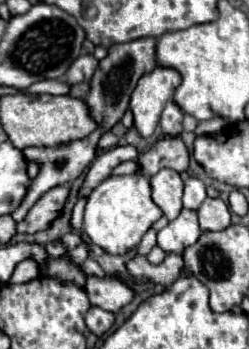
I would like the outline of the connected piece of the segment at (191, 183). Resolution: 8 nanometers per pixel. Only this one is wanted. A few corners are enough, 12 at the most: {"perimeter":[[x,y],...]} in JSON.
{"perimeter":[[198,176],[184,182],[184,208],[198,210],[206,184]]}

